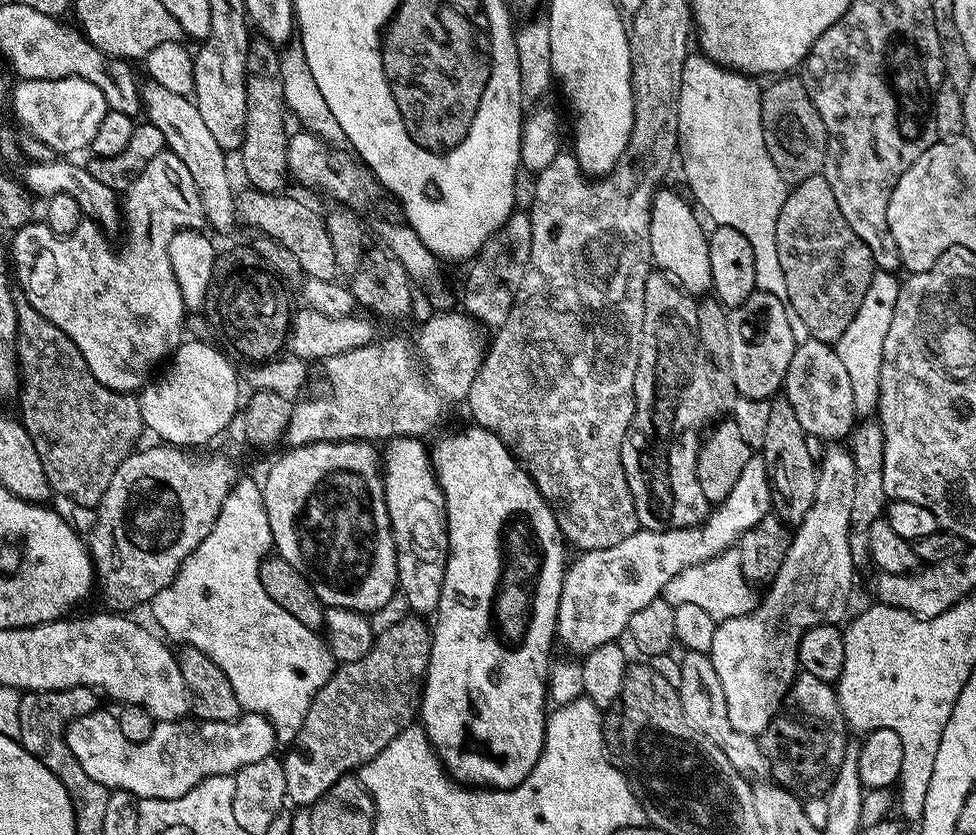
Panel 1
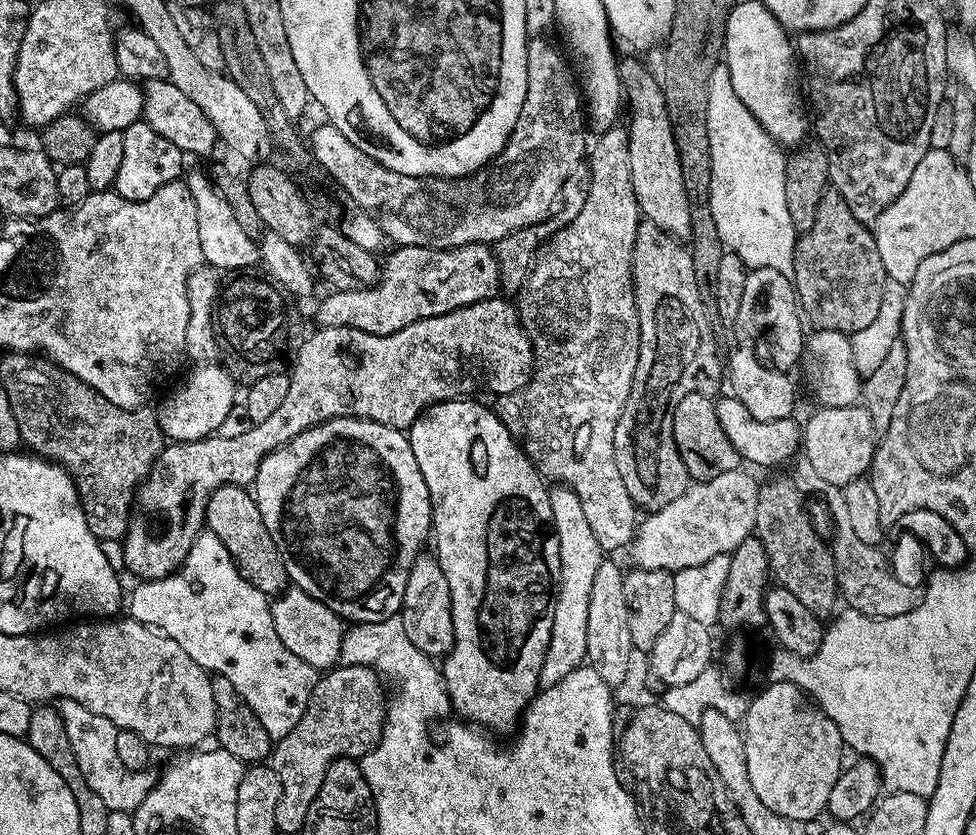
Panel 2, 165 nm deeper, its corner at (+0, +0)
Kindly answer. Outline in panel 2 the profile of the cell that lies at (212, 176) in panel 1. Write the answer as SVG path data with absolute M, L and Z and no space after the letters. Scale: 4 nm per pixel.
M207 171L191 172L187 173L186 183L190 194L194 198L194 210L198 210L198 242L202 242L204 264L217 270L229 268L232 272L238 271L239 268L257 267L260 264L260 250L257 241L250 234L246 234L246 230L242 230L238 218L234 218L234 210L230 210L226 198L222 198L222 194L218 194L218 190L212 184L211 175Z

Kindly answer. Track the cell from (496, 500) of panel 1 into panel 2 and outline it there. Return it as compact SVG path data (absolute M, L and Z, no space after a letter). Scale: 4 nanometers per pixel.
M461 398L447 400L441 404L429 404L421 412L418 419L412 423L411 428L407 429L406 435L414 450L414 458L418 458L418 470L422 470L422 478L426 478L426 490L430 490L430 502L432 503L431 535L434 540L436 536L434 555L436 561L442 566L442 574L446 574L446 582L450 582L454 642L448 655L443 657L442 671L444 685L452 703L452 711L473 725L483 726L485 729L493 728L496 732L508 732L512 727L514 727L513 729L517 727L518 721L524 715L525 708L528 707L540 688L540 671L542 670L544 655L550 646L550 626L554 618L552 602L556 599L555 587L549 584L548 588L548 572L559 573L560 551L558 550L556 528L552 525L549 489L546 487L544 477L536 471L523 448L517 444L515 438L510 434L510 430L506 430L506 426L495 411L489 405L487 408L486 405L479 404L478 401L479 399L476 398Z

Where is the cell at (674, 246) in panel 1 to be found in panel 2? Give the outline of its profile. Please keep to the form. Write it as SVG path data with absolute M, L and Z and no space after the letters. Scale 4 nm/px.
M624 60L619 61L619 71L620 71L620 83L626 89L628 87L628 98L626 94L626 116L628 112L629 120L626 123L626 131L628 133L628 166L630 170L630 178L632 179L632 189L634 190L634 198L638 202L640 207L640 215L643 217L647 223L658 226L662 229L668 236L675 236L677 240L684 242L688 240L688 235L690 234L690 210L688 195L686 194L686 182L682 182L682 166L678 162L678 146L674 146L674 134L670 130L670 118L668 117L668 111L666 110L666 102L664 101L664 89L662 87L661 81L656 80L639 64L636 60Z

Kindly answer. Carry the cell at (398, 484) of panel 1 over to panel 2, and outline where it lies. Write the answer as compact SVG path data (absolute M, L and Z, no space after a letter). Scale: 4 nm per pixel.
M421 554L417 556L414 566L410 566L410 578L406 578L406 594L398 615L406 629L406 638L410 638L410 642L414 642L422 654L433 658L448 655L454 642L450 582L446 582L446 574L442 574L442 566L435 555Z

